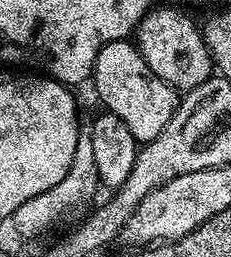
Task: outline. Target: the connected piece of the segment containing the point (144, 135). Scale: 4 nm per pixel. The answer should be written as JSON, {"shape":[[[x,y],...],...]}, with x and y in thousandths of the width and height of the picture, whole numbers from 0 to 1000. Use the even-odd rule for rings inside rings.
{"shape":[[[550,156],[476,163],[437,187],[437,202],[420,202],[403,315],[433,401],[541,475],[602,560],[658,553],[697,498],[732,482],[775,412],[779,370],[758,339],[697,311],[697,296],[628,249],[597,175]]]}

